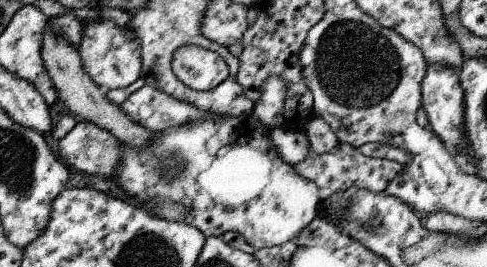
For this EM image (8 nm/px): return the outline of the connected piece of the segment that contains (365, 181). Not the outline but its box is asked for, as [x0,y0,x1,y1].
[293,143,402,192]

